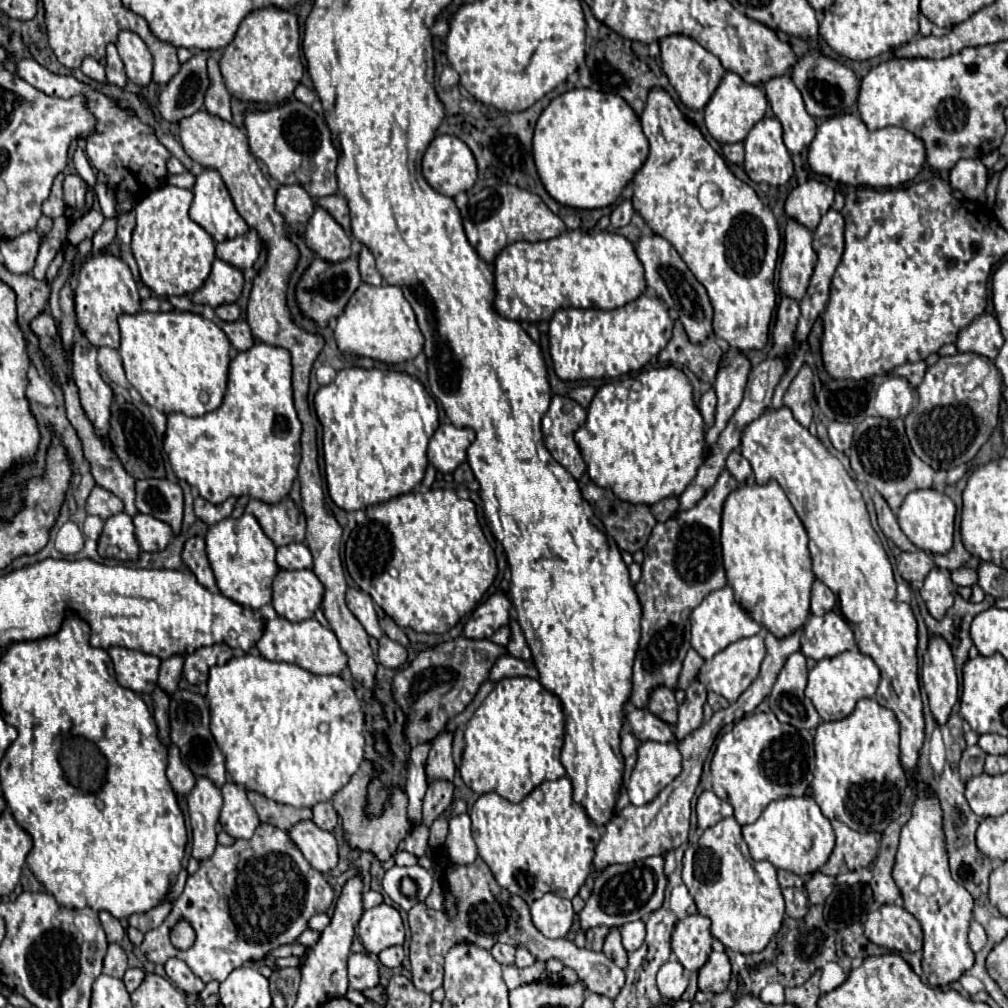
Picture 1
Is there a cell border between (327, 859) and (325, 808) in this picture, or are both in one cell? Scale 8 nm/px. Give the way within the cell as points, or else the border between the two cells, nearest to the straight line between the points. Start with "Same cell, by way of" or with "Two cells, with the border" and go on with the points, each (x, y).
Two cells, with the border (312, 820), (313, 823), (317, 825), (317, 827), (320, 827), (325, 831), (333, 832)

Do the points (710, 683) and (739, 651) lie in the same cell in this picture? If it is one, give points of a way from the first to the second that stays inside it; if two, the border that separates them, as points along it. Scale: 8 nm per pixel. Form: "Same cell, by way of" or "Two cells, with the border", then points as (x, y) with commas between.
Same cell, by way of (711, 677)

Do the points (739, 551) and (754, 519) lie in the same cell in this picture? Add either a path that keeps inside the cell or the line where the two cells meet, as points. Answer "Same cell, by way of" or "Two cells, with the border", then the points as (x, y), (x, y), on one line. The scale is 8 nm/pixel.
Same cell, by way of (757, 539)

